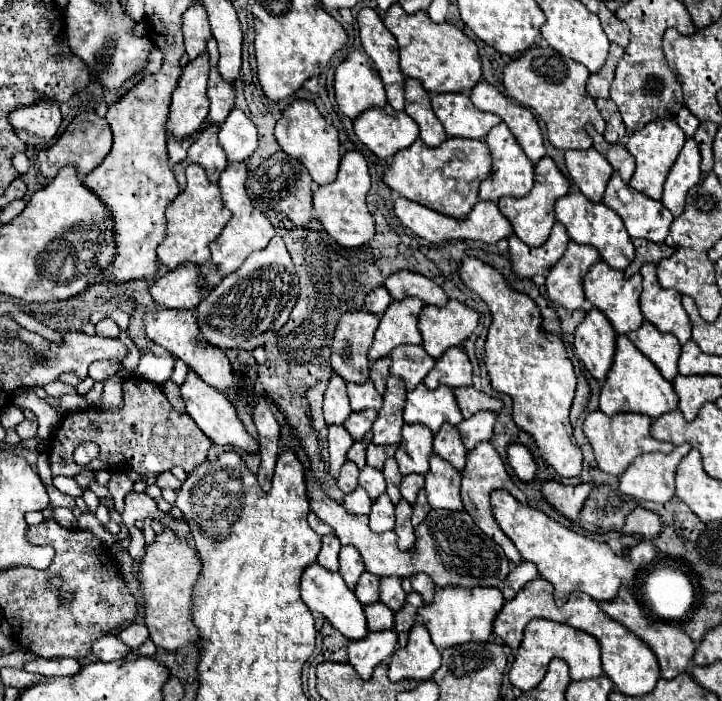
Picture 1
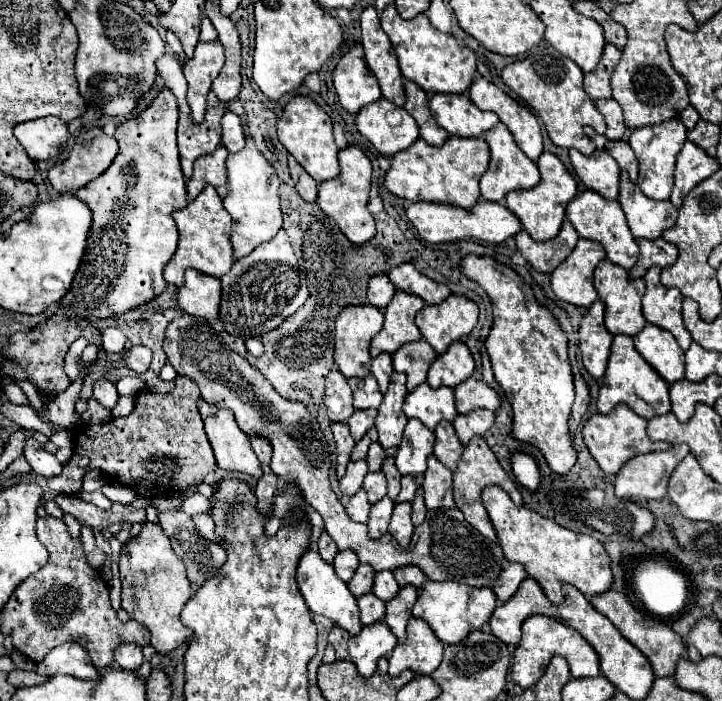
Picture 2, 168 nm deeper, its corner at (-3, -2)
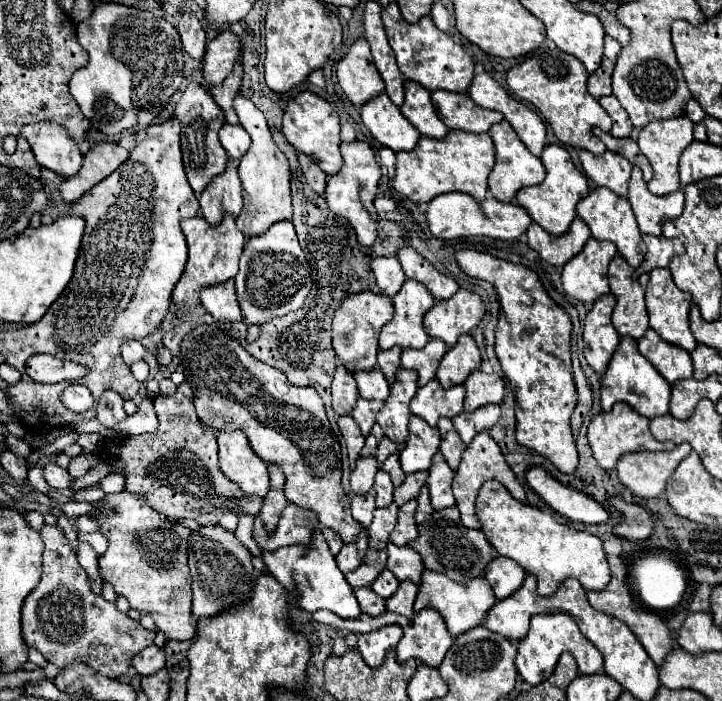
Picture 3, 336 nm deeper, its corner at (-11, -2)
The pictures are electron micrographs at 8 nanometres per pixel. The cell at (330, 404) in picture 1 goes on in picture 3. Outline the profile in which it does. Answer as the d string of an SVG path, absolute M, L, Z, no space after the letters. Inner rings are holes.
M339 364L335 368L331 392L333 392L333 410L335 410L335 414L339 414L339 416L351 414L351 408L355 406L355 400L357 400L359 392L357 392L357 382L355 382L353 374L343 364Z

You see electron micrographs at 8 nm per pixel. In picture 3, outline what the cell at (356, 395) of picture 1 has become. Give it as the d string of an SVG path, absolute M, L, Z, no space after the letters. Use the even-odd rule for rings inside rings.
M379 368L373 370L357 370L355 380L359 384L359 394L367 400L387 400L389 386Z

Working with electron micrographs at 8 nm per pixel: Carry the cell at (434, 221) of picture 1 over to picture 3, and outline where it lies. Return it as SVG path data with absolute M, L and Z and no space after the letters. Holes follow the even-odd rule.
M449 192L449 194L437 196L435 200L429 202L427 222L429 222L431 234L441 240L486 236L509 242L509 240L515 240L527 232L527 228L531 224L531 216L519 204L507 204L507 202L499 202L495 198L487 198L485 202L477 202L473 196L467 196L463 192Z

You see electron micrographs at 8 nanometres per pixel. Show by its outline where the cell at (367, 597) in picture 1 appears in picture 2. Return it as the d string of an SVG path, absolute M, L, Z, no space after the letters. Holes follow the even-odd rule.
M361 564L347 586L349 586L351 594L355 598L359 598L373 590L373 580L375 580L375 570L371 570L371 566L367 566L367 564Z

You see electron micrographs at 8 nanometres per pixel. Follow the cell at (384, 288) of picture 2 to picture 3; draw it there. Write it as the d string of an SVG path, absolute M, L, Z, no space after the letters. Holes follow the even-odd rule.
M379 256L371 262L371 270L377 278L377 286L381 288L381 294L393 298L401 284L405 282L405 272L399 264L397 256Z

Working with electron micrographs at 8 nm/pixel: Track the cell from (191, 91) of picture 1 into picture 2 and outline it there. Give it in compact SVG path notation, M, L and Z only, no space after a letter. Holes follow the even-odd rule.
M199 42L195 48L195 56L185 60L183 64L183 72L189 84L187 102L189 102L191 118L195 124L205 120L205 100L223 64L225 64L225 54L219 42L211 42L211 44Z

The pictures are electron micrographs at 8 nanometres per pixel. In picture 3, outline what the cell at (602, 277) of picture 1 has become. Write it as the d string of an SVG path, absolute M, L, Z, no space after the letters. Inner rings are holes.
M615 256L609 264L609 286L617 304L613 308L613 326L621 336L639 340L649 328L649 316L645 304L645 291L649 274L635 278L635 270L623 256Z

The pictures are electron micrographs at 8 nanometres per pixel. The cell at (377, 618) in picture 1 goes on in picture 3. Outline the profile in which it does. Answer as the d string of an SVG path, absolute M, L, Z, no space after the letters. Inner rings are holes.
M355 588L353 592L355 592L355 598L357 598L363 614L379 616L385 612L385 600L381 596L375 596L375 592L371 592L371 588Z

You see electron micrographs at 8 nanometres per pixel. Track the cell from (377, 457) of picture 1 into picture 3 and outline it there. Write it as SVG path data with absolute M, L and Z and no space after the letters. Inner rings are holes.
M381 438L379 448L377 448L377 452L375 452L375 458L377 458L379 466L383 466L383 460L385 460L387 456L391 456L391 454L397 454L397 452L399 452L399 446L397 446L395 442L391 442L389 438Z

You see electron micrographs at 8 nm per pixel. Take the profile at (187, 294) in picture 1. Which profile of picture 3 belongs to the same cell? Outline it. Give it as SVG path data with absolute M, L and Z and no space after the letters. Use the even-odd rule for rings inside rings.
M227 280L227 282L219 284L219 286L205 288L201 292L201 304L217 320L229 320L229 322L243 320L243 314L241 314L237 296L235 296L233 280Z

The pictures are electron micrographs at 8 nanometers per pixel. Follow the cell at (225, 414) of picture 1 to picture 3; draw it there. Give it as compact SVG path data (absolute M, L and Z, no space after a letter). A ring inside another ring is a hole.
M243 430L217 432L219 462L223 474L233 480L245 494L265 498L269 492L267 466L247 446Z

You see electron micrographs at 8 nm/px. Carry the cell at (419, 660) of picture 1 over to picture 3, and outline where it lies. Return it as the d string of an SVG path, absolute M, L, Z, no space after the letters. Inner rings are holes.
M431 608L421 610L403 626L403 638L395 648L397 660L405 662L417 658L423 664L437 668L443 662L451 640L443 616Z

